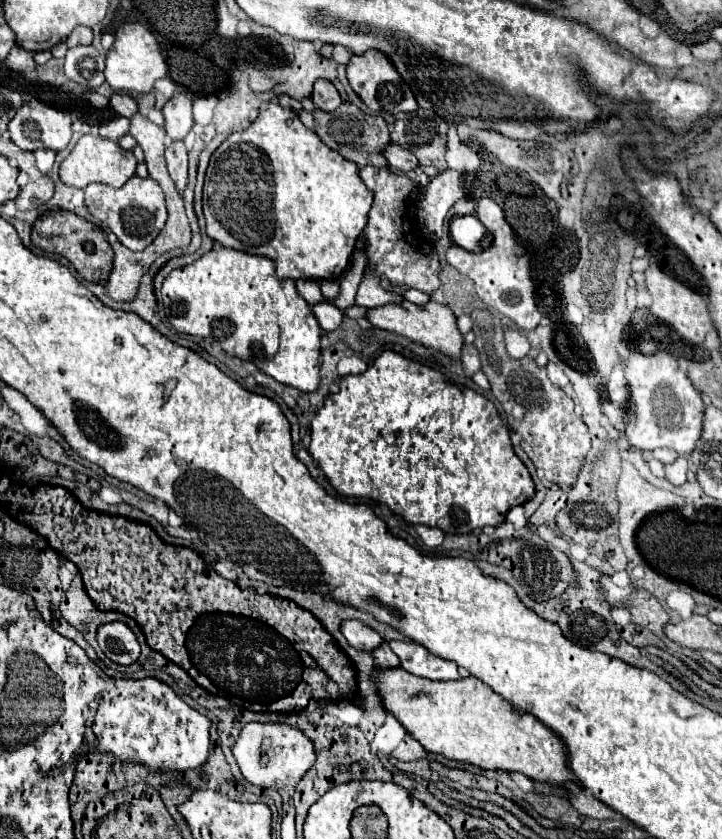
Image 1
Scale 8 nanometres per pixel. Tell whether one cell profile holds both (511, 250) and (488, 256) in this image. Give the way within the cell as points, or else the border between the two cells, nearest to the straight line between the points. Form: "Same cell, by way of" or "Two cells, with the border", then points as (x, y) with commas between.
Same cell, by way of (499, 251)

